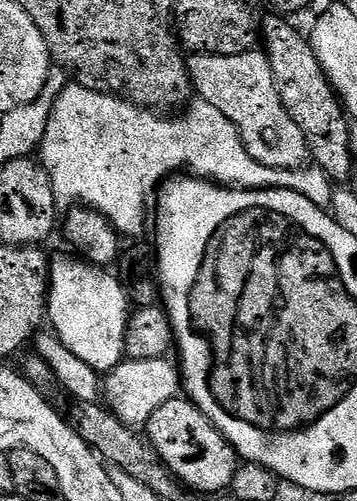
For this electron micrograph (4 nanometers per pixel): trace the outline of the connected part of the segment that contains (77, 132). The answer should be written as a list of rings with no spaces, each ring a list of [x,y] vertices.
[[[69,83],[53,103],[53,115],[49,115],[49,127],[45,127],[45,139],[39,144],[37,157],[43,170],[49,175],[56,202],[82,203],[88,209],[97,210],[109,221],[116,233],[127,238],[135,237],[142,231],[147,200],[150,197],[152,200],[156,190],[176,171],[186,171],[213,182],[235,182],[244,189],[266,187],[292,189],[298,193],[304,192],[303,184],[306,181],[317,177],[316,170],[311,167],[270,169],[248,156],[242,158],[242,165],[235,160],[243,152],[243,140],[237,127],[233,127],[233,123],[229,123],[229,119],[225,119],[225,115],[221,115],[221,111],[217,111],[213,103],[195,99],[178,115],[160,115],[150,109],[132,105],[121,97],[112,97],[110,93],[89,91],[85,87]]]

